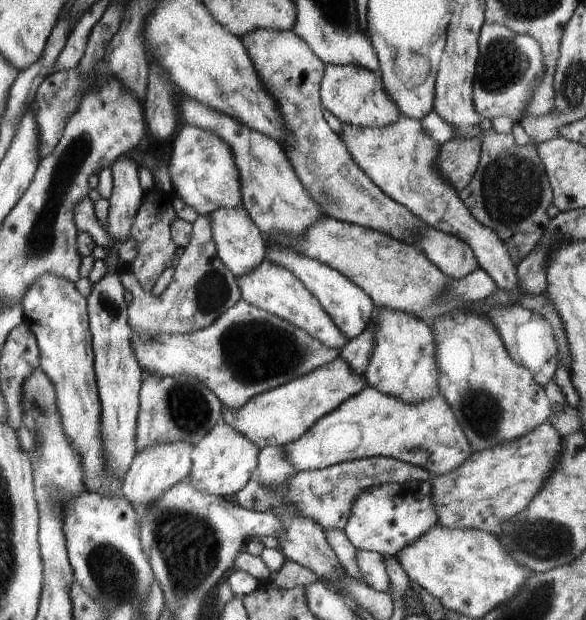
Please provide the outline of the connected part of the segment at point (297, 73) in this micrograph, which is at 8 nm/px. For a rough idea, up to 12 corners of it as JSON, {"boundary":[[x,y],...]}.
{"boundary":[[291,30],[239,39],[327,218],[419,250],[428,223],[383,193],[325,121],[326,64]]}

